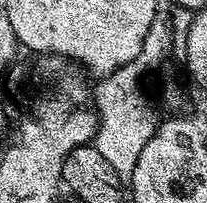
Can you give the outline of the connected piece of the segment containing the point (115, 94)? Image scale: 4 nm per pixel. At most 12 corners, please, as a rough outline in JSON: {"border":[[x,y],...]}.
{"border":[[169,21],[150,24],[142,52],[94,86],[94,144],[131,179],[156,131],[144,86],[172,51]]}

